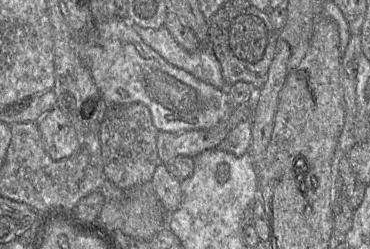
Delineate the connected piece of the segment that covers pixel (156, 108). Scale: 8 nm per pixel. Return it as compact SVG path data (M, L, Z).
M128 17L95 22L80 50L80 58L108 107L141 103L149 109L159 131L179 133L209 128L221 121L234 106L226 90L195 78L161 57L132 29Z

